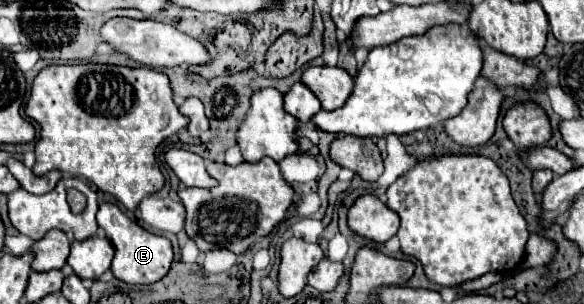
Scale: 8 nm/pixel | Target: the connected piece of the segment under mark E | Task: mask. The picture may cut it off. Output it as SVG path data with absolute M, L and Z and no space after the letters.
M110 202L100 204L96 220L98 220L98 226L104 228L106 238L112 242L112 246L116 250L110 270L118 280L138 286L138 284L154 284L168 274L170 264L172 264L172 256L174 256L172 244L168 238L144 230L134 220L130 220L126 214L122 214L122 210L116 204L110 204Z

